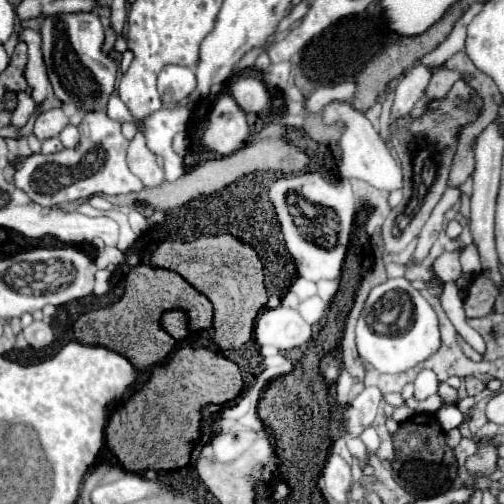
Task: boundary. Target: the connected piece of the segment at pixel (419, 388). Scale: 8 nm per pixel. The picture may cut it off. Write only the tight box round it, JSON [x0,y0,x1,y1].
[413,369,439,401]

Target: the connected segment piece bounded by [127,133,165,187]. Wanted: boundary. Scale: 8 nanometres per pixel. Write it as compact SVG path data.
M139 133L135 135L135 139L129 145L129 153L127 153L127 163L129 169L143 181L145 187L155 187L159 183L163 183L163 169L157 165L155 155L147 149L143 137L139 137Z

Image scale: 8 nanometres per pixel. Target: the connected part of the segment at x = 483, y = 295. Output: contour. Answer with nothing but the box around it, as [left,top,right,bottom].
[465,273,497,317]

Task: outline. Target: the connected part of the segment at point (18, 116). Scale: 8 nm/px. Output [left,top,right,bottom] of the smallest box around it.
[9,93,35,131]

